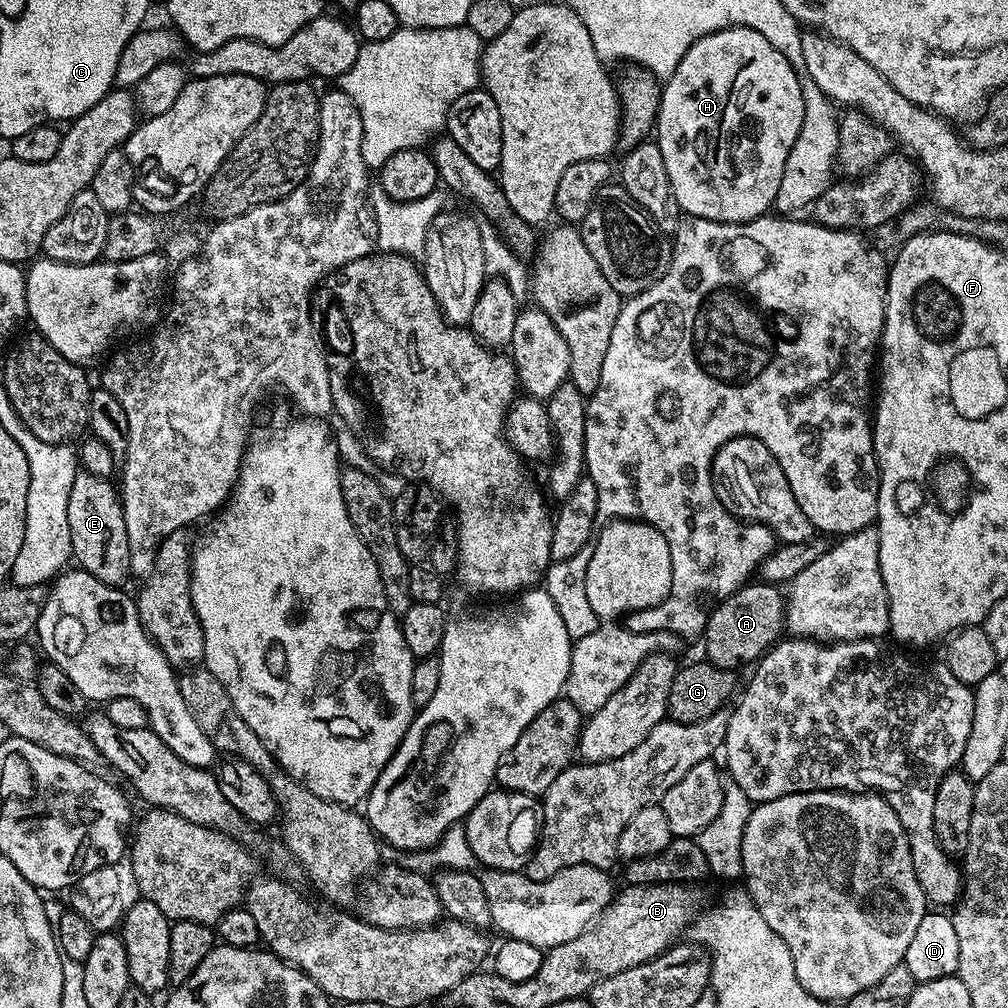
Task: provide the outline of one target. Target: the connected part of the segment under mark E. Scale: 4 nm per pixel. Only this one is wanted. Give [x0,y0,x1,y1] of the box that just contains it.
[66,470,130,586]

